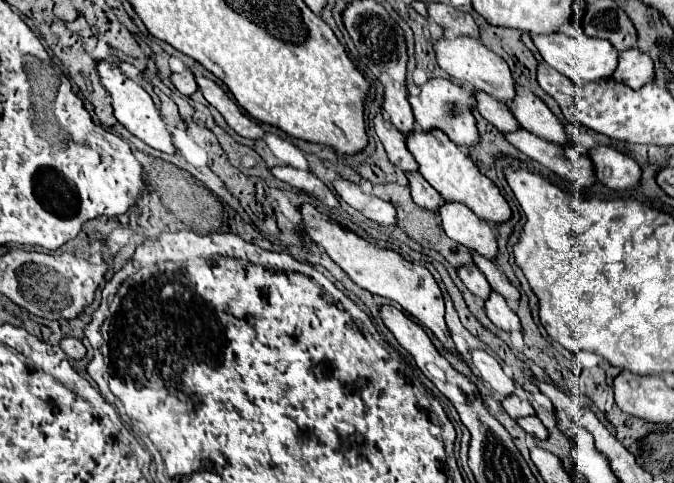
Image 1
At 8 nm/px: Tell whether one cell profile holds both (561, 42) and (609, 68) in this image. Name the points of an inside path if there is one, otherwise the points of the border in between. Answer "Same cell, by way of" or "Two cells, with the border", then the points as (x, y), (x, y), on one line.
Same cell, by way of (585, 55)

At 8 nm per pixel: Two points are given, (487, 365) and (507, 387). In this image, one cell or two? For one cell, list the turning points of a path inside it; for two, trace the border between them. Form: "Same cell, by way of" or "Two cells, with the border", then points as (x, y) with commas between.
Same cell, by way of (498, 375)

